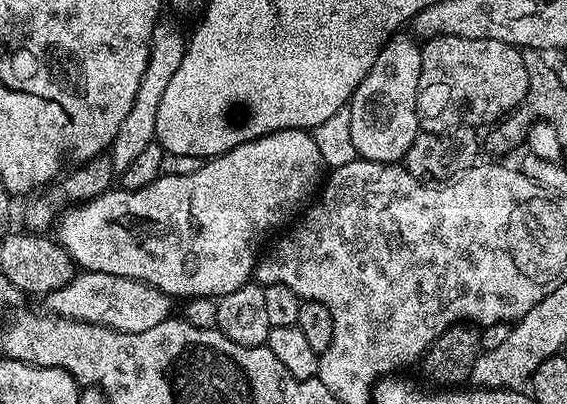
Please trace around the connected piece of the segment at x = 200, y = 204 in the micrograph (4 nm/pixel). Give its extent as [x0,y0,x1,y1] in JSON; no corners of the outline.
[57,128,325,298]

